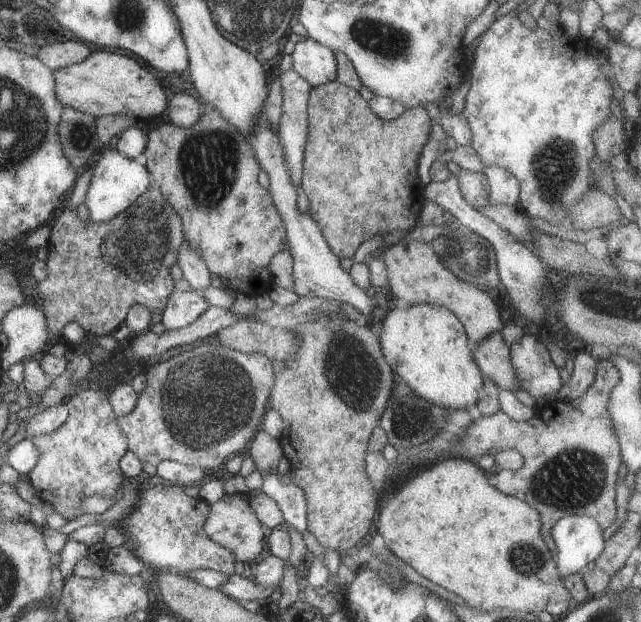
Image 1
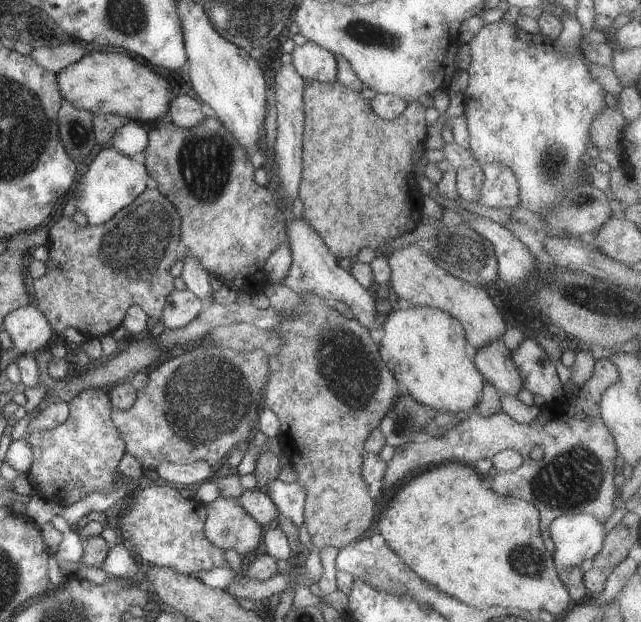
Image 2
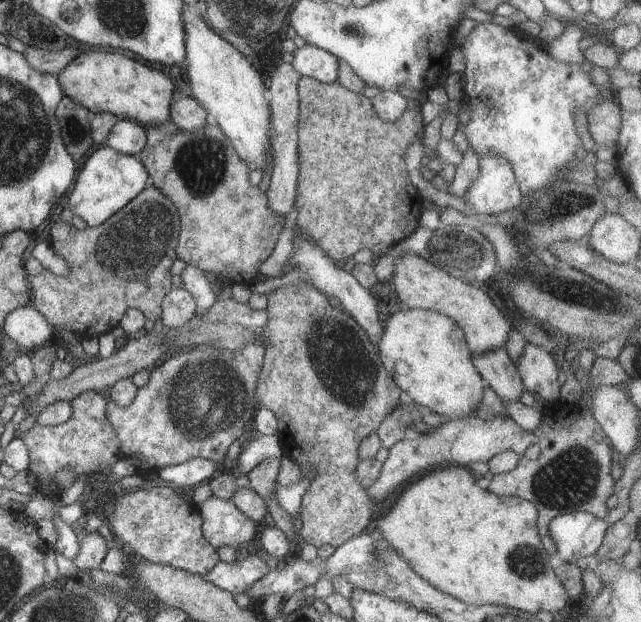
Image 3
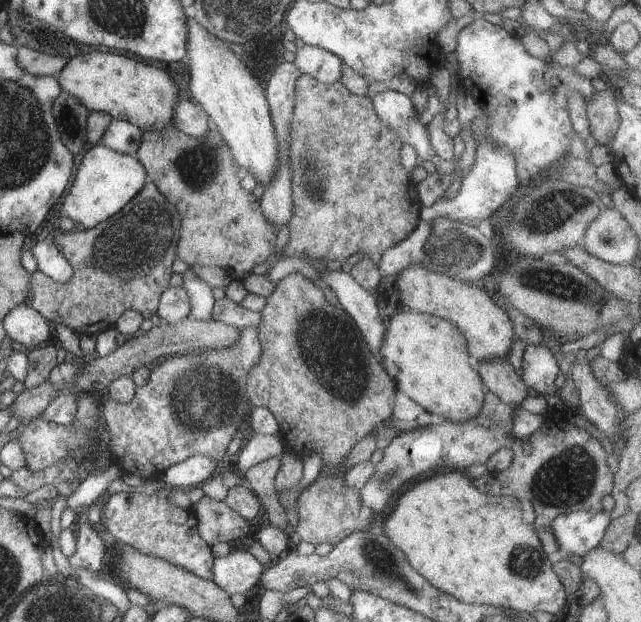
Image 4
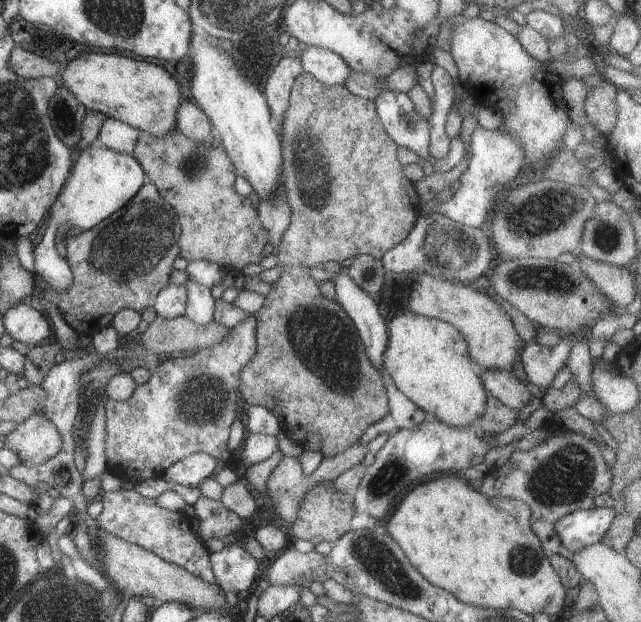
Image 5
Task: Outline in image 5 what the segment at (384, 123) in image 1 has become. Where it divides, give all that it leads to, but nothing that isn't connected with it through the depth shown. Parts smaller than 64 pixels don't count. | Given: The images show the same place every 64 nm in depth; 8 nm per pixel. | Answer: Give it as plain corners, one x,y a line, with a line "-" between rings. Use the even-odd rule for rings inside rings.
303,72
294,80
290,91
290,104
288,104
288,110
284,114
284,122
282,122
282,130
280,130
279,134
279,136
282,136
280,140
283,152
284,188
286,188
288,204
290,204
291,208
290,224
286,232
284,232
282,240
275,247
275,253
278,257
277,262
282,267
282,274
280,274
277,282
271,284
270,292
265,295
264,306
255,314
257,318
256,340
258,350
254,360
250,360
250,364
246,364
242,368
241,392
248,406
260,405
270,410
278,418
278,422
282,426
282,432
296,444
304,445
304,442
307,442
307,438
312,434
320,437
322,442
321,452
326,458
342,454
347,448
360,442
362,434
370,426
376,424
376,421
380,422
390,412
386,380
380,374
380,370
376,370
374,364
370,362
370,358
366,354
366,348
352,319
346,314
346,311
338,301
329,300
322,295
318,287
319,283
310,276
310,270
314,266
322,266
325,262
330,262
330,260
341,264
345,259
352,258
352,256
357,257
358,255
368,255
380,260
388,250
400,244
414,228
414,223
421,214
420,197
414,183
410,182
402,174
404,172
402,170
403,165
396,158
398,144
394,144
390,140
390,135
386,134
384,130
385,128
382,128
380,117
377,115
374,101
354,96
354,93
348,92
348,89
342,84
336,86
326,85
308,73

